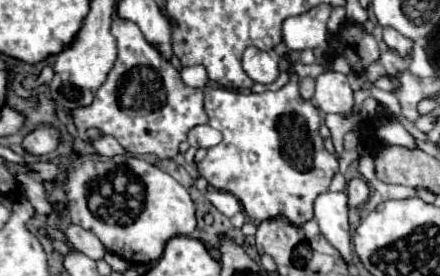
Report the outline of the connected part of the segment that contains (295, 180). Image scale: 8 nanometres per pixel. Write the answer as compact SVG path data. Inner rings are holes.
M294 69L288 71L290 81L278 91L248 93L232 91L222 87L208 87L204 95L204 109L208 125L222 133L222 143L208 149L208 155L198 163L200 175L218 191L232 193L244 207L250 223L256 227L266 219L286 217L292 225L302 225L314 217L314 199L326 193L334 173L338 171L338 159L324 149L320 137L320 113L312 101L298 93L298 75Z

